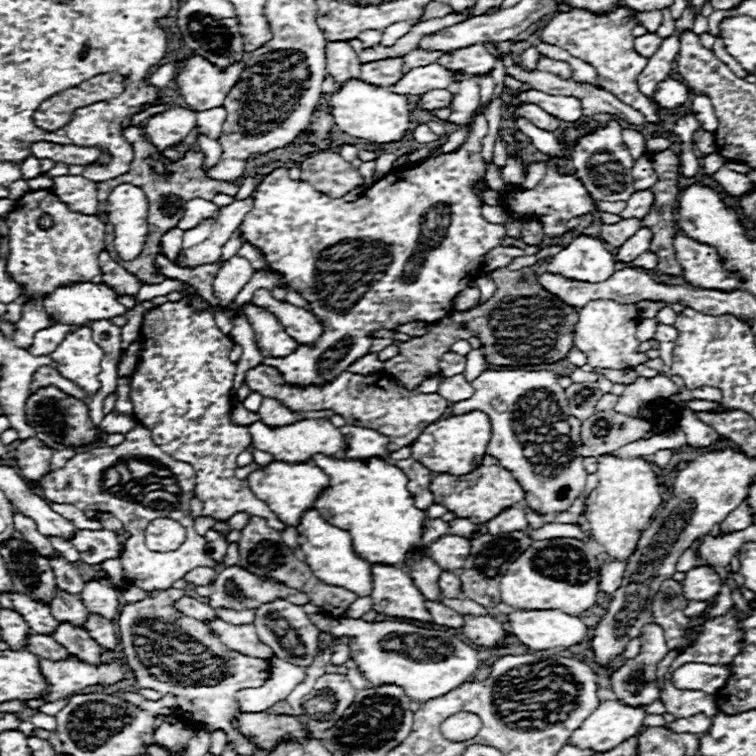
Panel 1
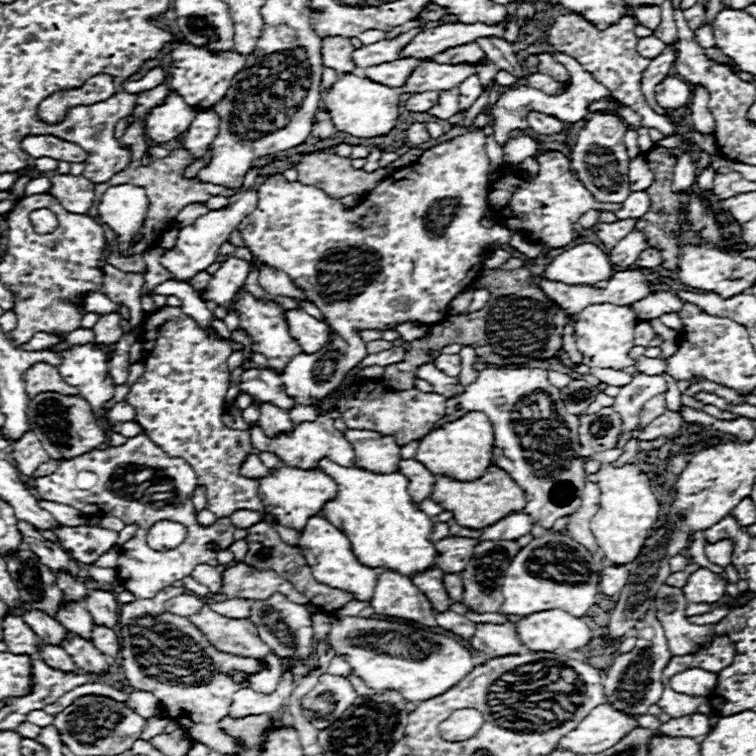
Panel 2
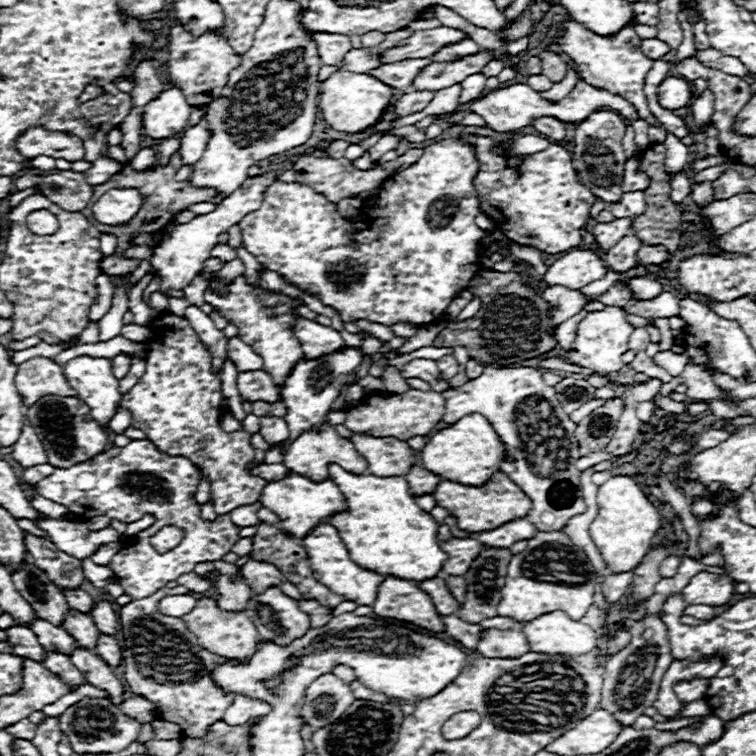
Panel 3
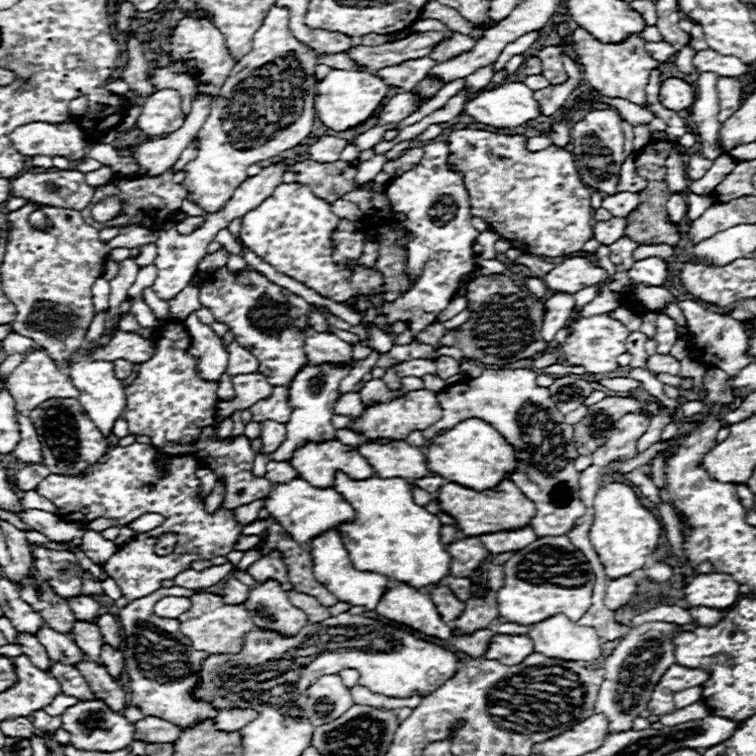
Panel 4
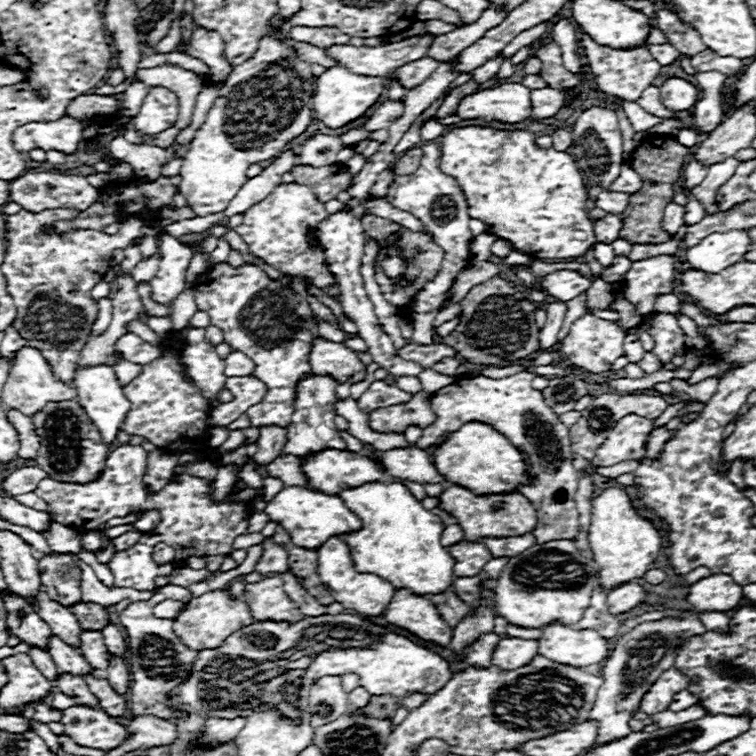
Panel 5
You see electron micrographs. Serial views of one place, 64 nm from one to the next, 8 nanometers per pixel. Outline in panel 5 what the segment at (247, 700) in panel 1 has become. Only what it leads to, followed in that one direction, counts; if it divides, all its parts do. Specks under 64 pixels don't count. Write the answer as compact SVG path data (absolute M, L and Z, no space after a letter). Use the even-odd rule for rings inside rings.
M238 716L234 720L208 718L206 726L204 726L204 740L210 744L234 740L238 736L238 732L244 728L244 724L246 724L246 718L242 718L242 716Z

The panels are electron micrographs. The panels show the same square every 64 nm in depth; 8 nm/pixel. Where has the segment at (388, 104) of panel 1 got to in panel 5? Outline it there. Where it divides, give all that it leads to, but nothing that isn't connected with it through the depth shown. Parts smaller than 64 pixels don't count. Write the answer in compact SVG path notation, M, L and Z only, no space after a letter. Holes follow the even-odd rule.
M342 66L328 68L322 76L316 78L316 84L314 84L314 98L312 98L314 118L324 122L328 128L342 128L348 122L362 118L368 112L368 108L376 104L382 92L384 92L384 78L360 76Z

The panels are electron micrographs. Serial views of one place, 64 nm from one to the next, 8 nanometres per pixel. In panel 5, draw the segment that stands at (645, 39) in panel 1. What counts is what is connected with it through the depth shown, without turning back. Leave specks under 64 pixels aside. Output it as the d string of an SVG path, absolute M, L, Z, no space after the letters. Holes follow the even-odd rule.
M666 42L666 44L648 44L648 50L650 50L650 54L654 56L654 60L660 62L662 66L668 66L668 64L672 64L676 58L680 58L680 52L674 50L674 46L670 46L668 42Z

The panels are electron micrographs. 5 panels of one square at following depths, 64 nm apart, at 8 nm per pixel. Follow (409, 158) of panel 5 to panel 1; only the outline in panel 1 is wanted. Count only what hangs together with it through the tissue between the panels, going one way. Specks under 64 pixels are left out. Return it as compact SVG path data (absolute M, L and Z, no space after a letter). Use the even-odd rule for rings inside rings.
M316 154L304 160L300 170L304 182L330 198L342 198L346 192L364 186L358 170L340 154Z

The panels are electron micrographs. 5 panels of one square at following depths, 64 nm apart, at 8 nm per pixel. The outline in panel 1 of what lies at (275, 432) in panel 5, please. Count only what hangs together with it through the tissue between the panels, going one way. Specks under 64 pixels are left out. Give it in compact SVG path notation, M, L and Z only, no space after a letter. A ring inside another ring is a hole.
M262 398L260 420L268 426L282 426L282 424L294 422L296 414L290 408L286 408L282 402L274 400L274 398Z

